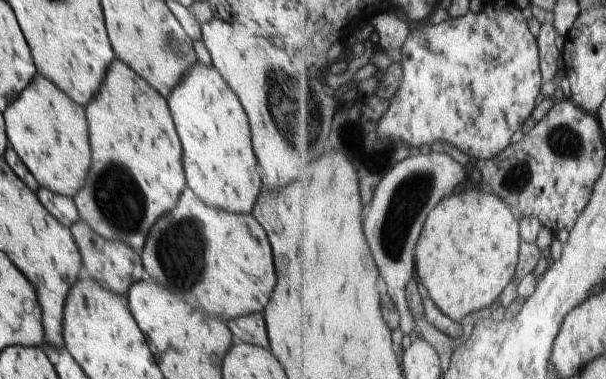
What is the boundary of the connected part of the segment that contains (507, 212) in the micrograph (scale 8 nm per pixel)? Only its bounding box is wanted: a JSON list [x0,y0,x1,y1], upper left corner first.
[417,184,526,323]

